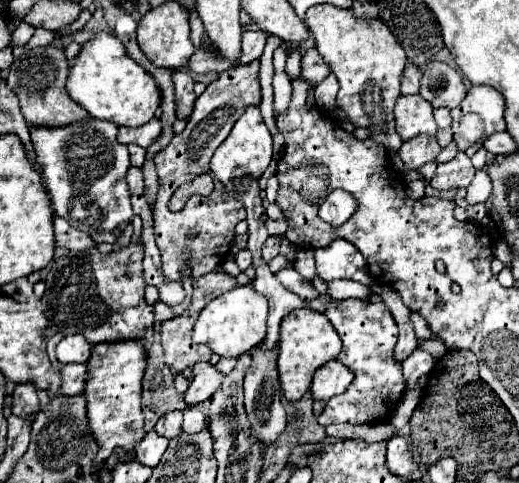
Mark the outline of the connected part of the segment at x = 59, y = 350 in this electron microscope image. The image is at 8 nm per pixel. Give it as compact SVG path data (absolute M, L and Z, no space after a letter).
M81 334L65 336L55 348L55 356L61 364L87 362L89 356L91 356L91 344Z

